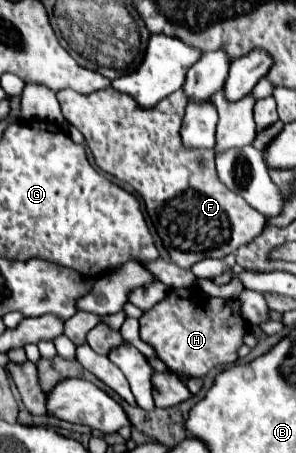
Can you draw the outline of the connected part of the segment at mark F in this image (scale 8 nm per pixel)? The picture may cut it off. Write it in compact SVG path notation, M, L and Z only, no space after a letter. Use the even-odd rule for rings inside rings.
M113 87L99 89L91 95L81 95L73 89L63 89L57 91L57 99L61 103L63 117L83 133L97 167L113 175L115 179L129 183L143 197L147 215L157 235L161 237L171 263L179 265L181 269L191 269L197 261L203 259L223 259L229 253L235 253L239 247L247 245L247 241L255 239L255 235L263 231L265 217L259 215L259 211L249 207L239 195L229 191L217 179L213 163L215 151L183 147L179 135L187 105L187 95L183 95L183 89L159 101L155 107L151 107L151 111L143 111L143 107L139 107L139 103L131 99L131 95L119 93Z

